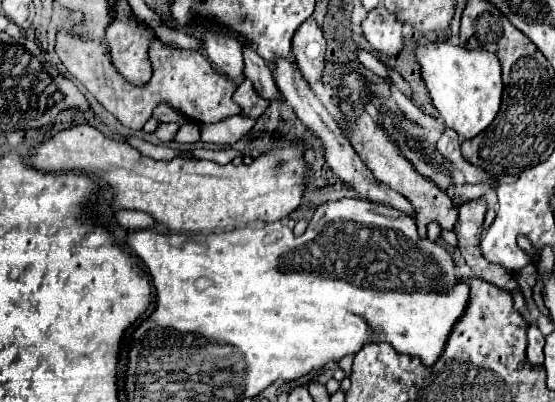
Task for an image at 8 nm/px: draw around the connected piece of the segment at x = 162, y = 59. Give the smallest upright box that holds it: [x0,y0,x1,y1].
[55,28,239,130]

